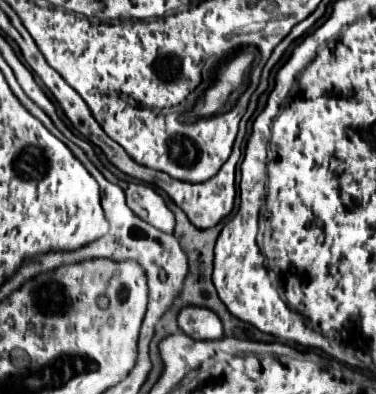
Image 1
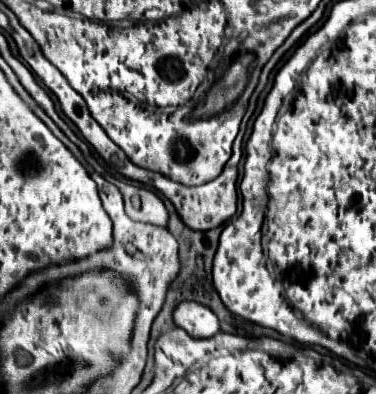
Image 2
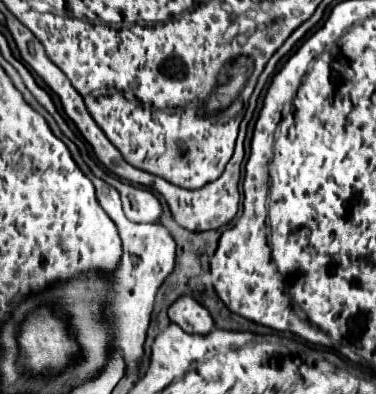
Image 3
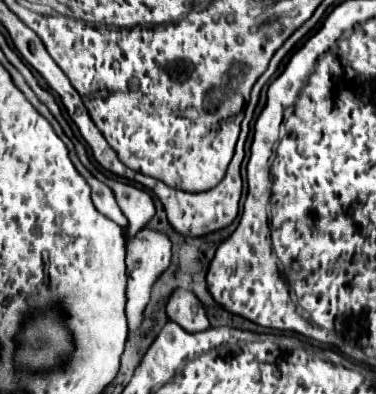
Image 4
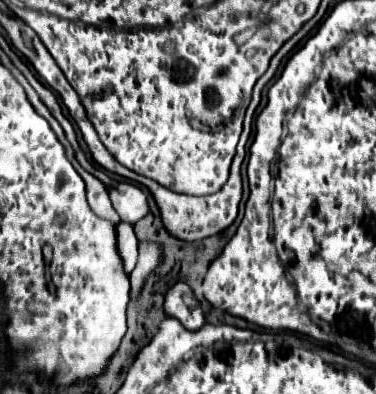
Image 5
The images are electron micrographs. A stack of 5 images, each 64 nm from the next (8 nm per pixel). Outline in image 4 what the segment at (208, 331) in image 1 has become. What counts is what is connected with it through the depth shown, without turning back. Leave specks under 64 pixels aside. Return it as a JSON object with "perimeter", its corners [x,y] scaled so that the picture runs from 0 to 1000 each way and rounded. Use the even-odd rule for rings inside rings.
{"perimeter":[[[468,731],[441,772],[441,797],[452,812],[473,817],[500,843],[537,843],[559,827],[532,761],[489,731]]]}

